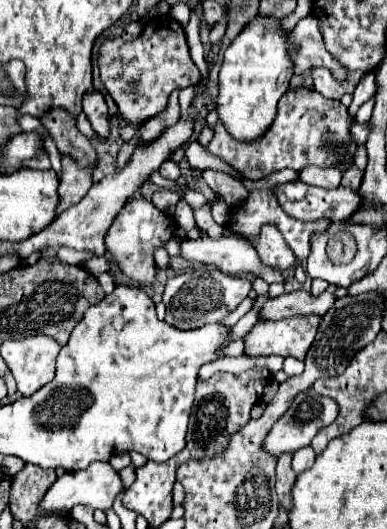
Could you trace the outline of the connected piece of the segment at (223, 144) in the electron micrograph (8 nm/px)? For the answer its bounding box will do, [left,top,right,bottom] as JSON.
[208,88,358,180]

